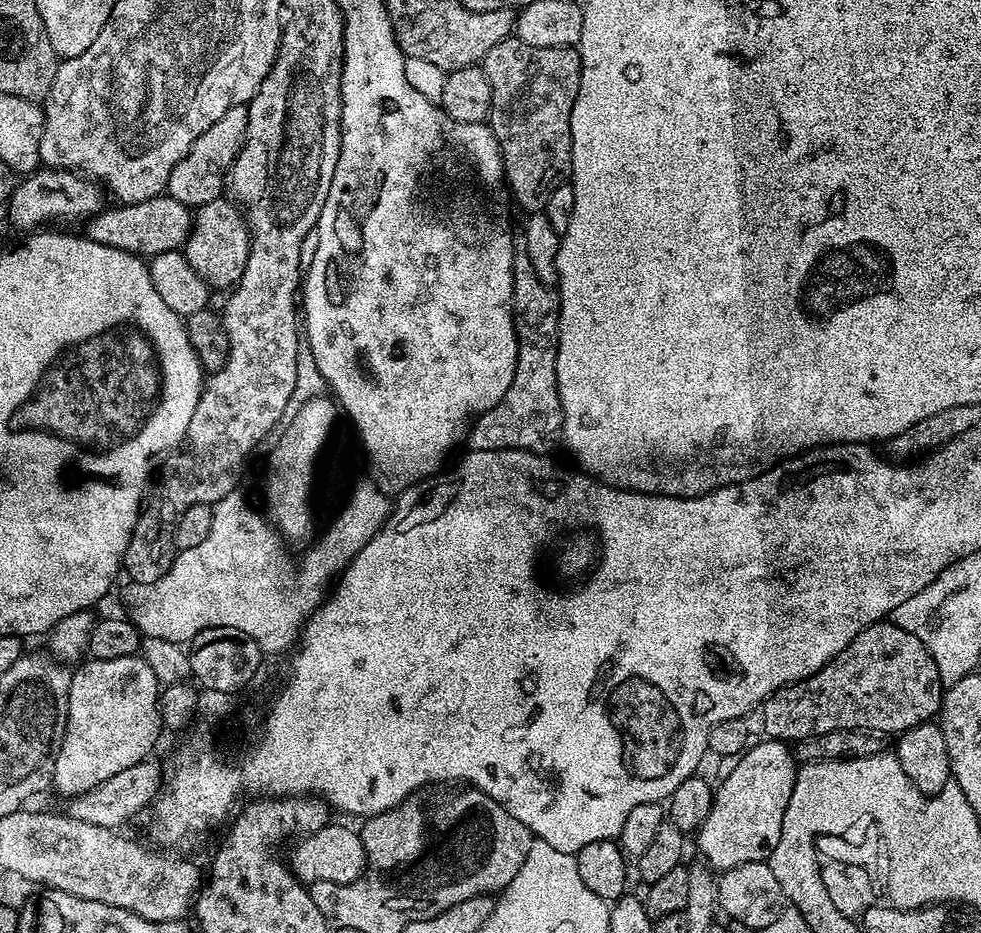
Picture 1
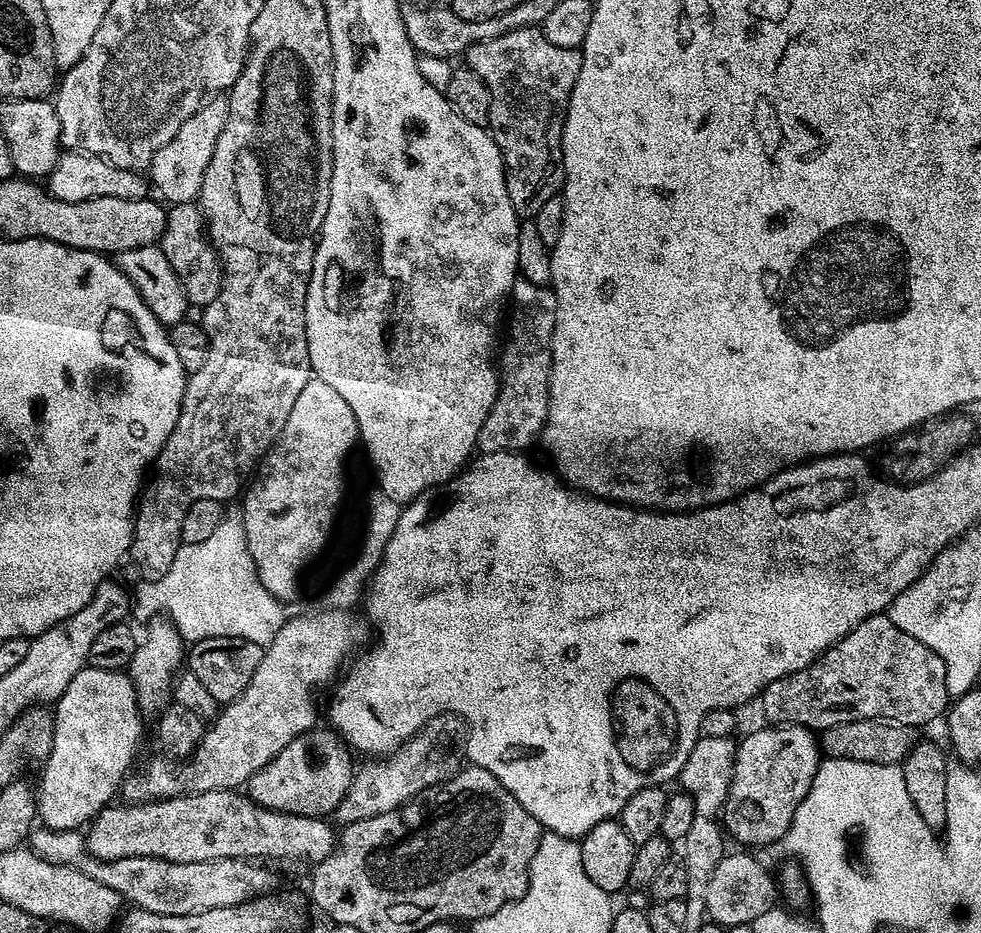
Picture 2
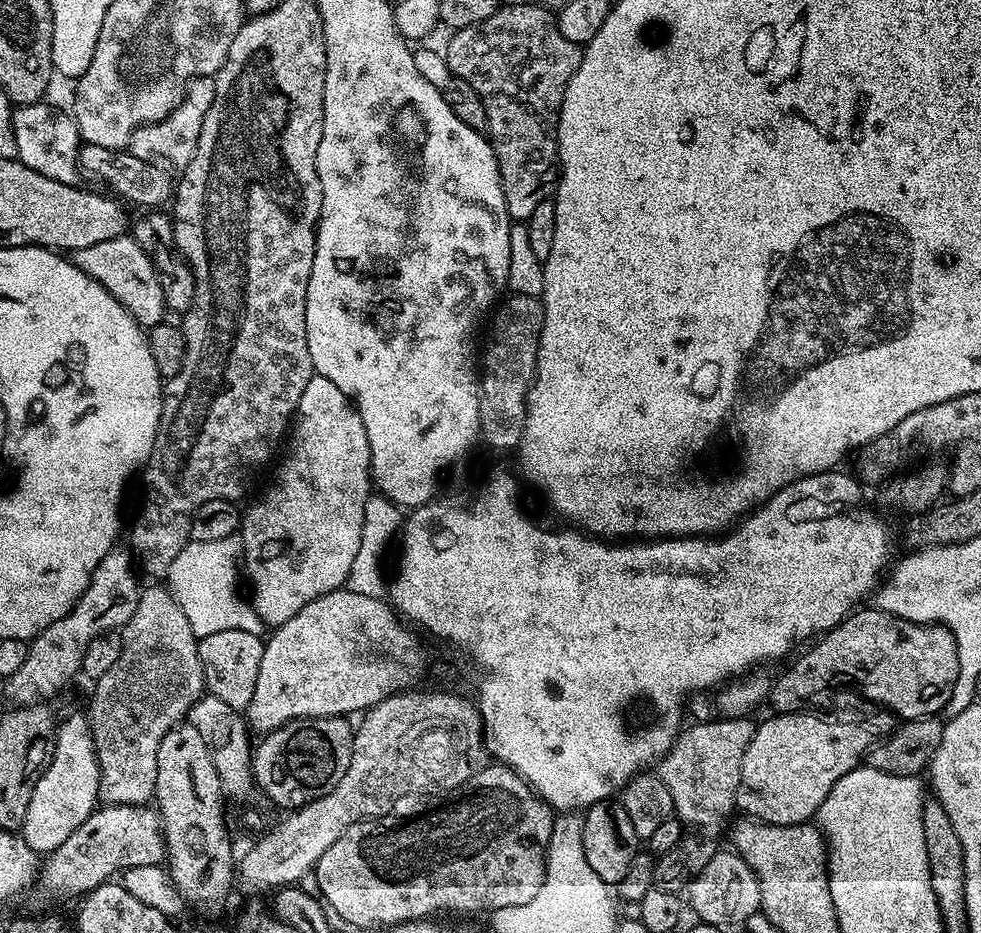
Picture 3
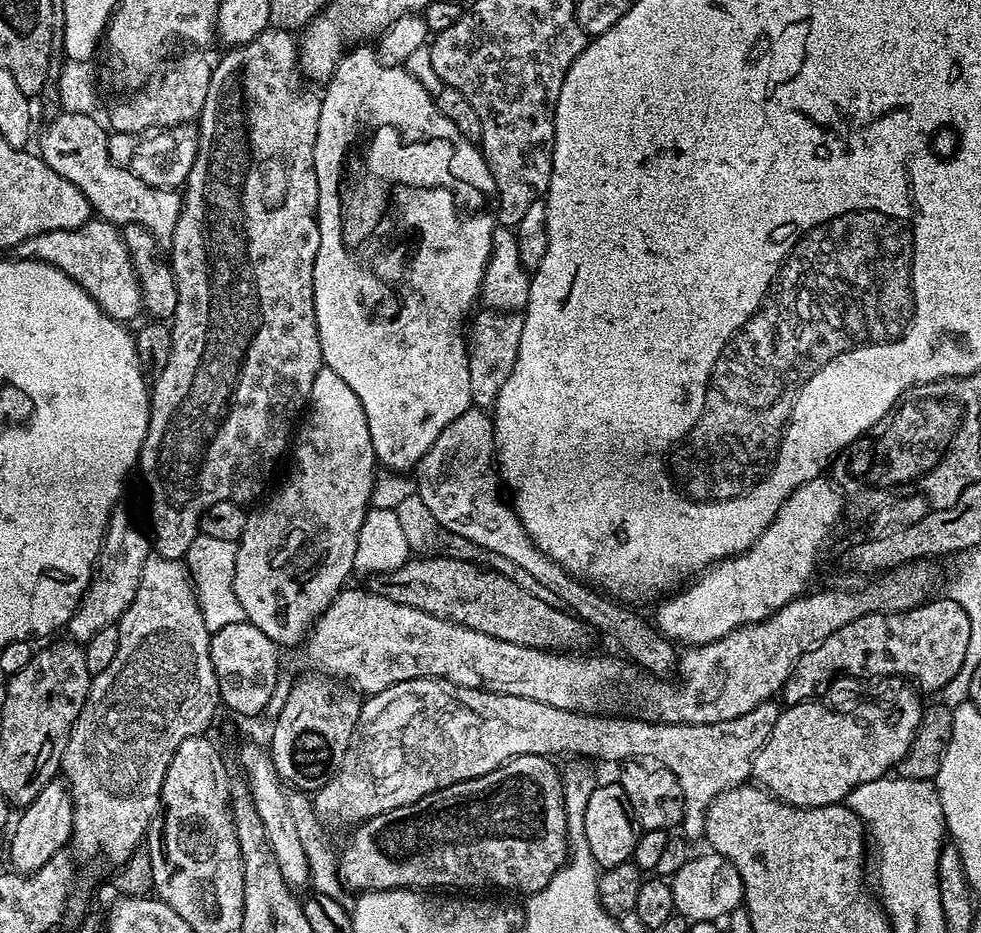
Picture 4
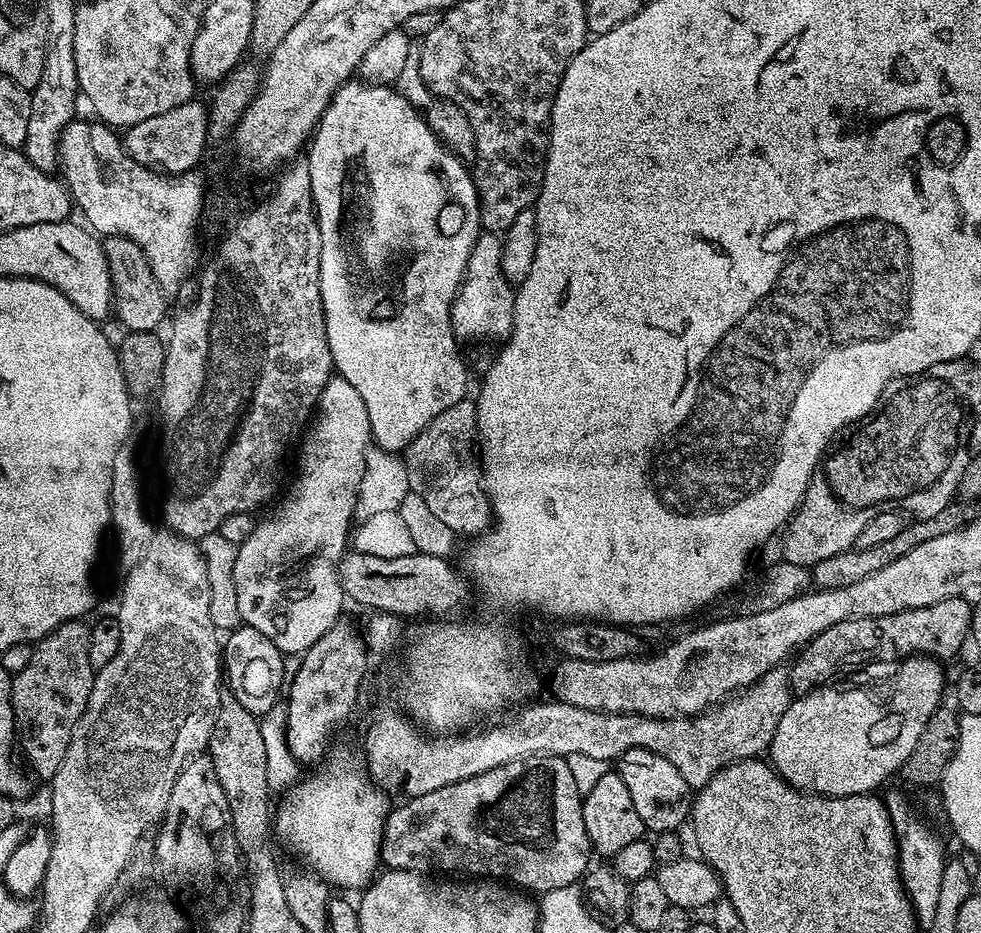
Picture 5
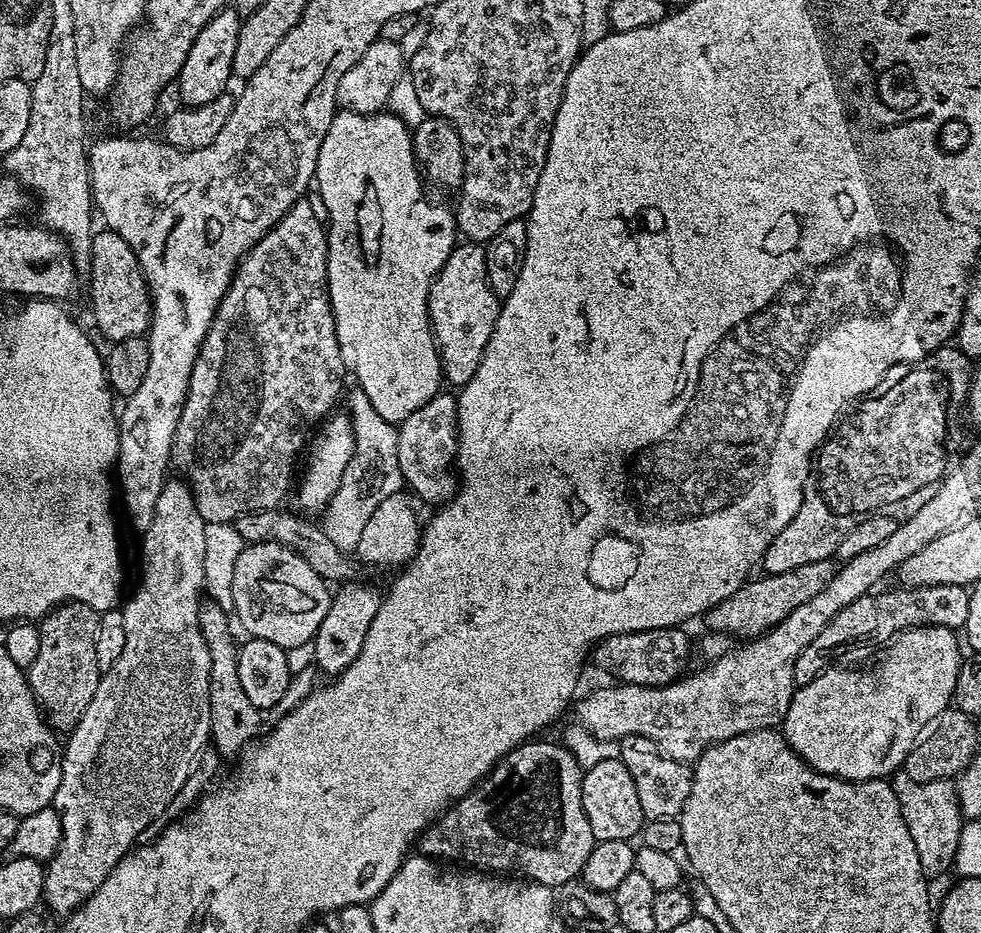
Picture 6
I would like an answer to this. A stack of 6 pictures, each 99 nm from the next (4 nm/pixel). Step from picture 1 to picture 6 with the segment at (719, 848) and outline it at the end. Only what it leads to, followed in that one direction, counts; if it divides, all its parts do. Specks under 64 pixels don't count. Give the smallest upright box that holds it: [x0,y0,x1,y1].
[782,624,962,781]

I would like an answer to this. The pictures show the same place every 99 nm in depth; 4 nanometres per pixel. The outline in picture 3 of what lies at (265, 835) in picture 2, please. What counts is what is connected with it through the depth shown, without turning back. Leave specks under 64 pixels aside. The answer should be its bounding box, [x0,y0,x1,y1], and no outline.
[38,804,166,896]

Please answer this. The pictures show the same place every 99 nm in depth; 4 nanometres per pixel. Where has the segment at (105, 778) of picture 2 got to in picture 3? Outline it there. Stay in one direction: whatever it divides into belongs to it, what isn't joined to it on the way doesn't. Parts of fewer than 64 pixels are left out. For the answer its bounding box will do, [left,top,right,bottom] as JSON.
[19,711,100,854]

